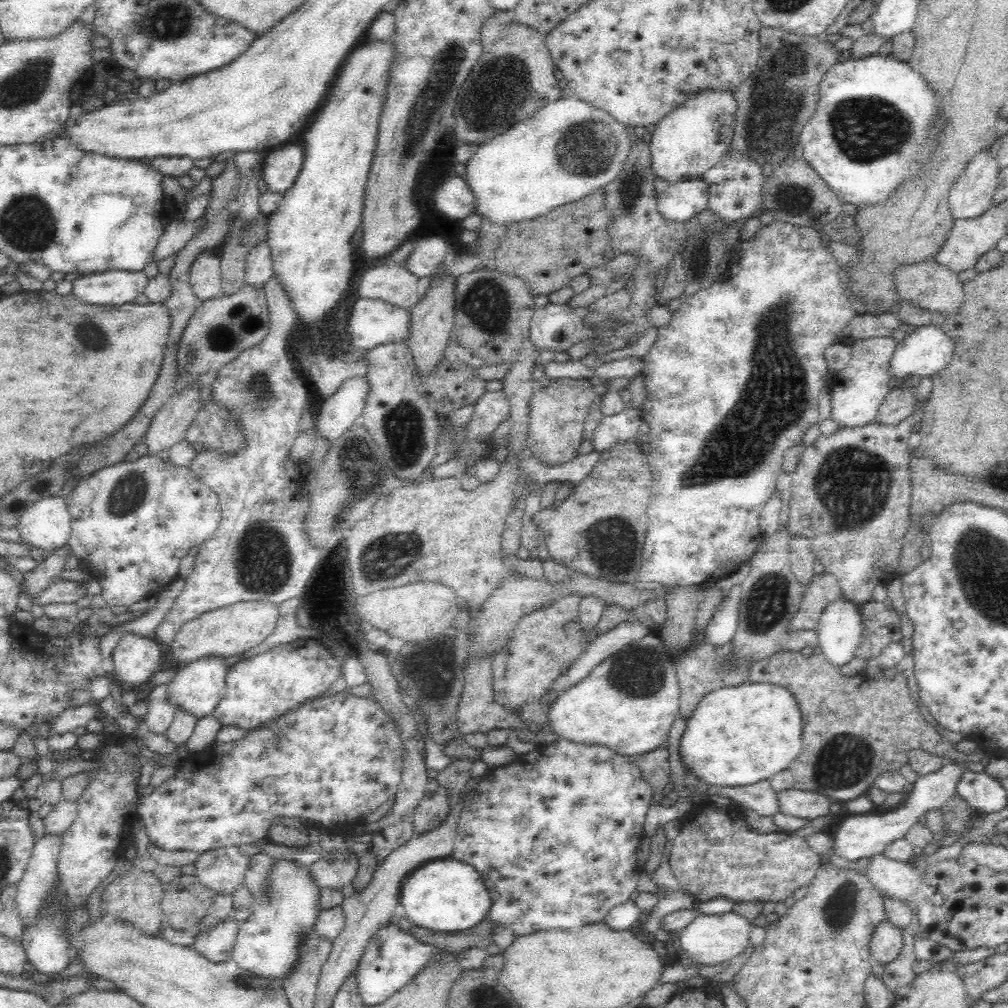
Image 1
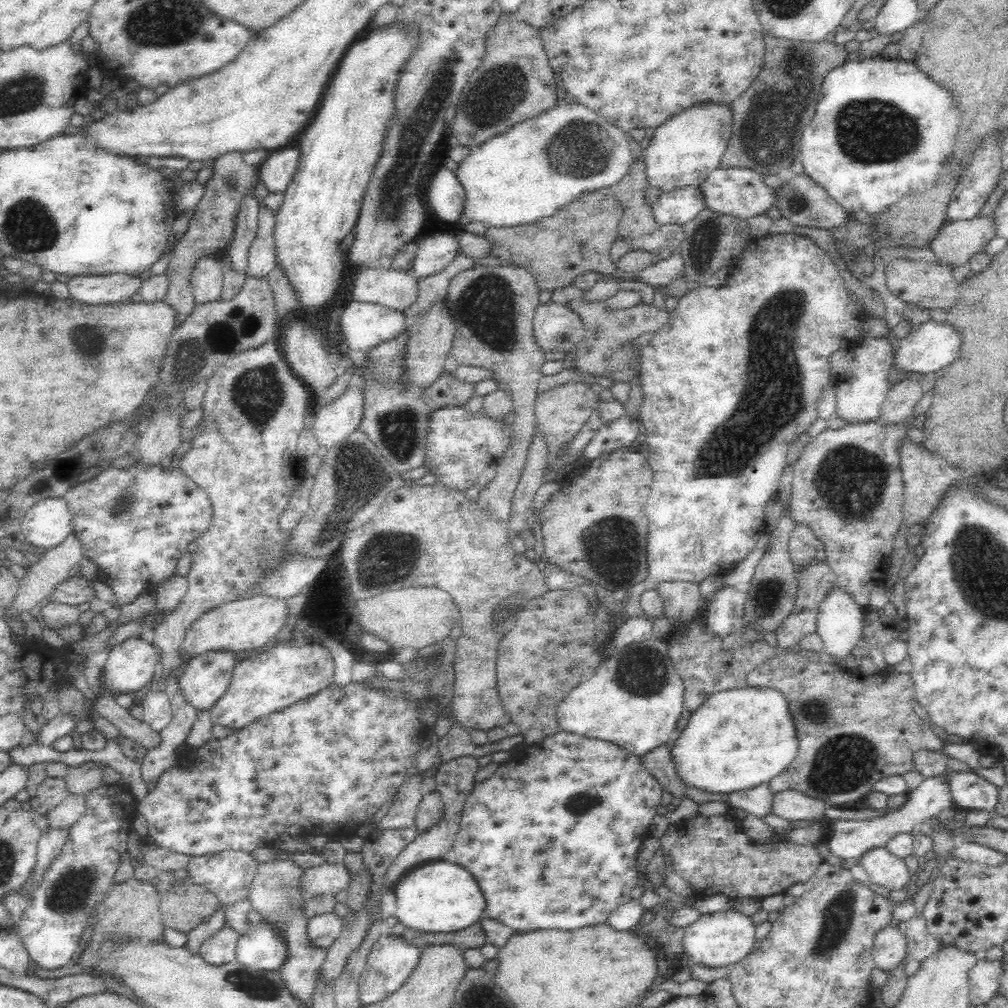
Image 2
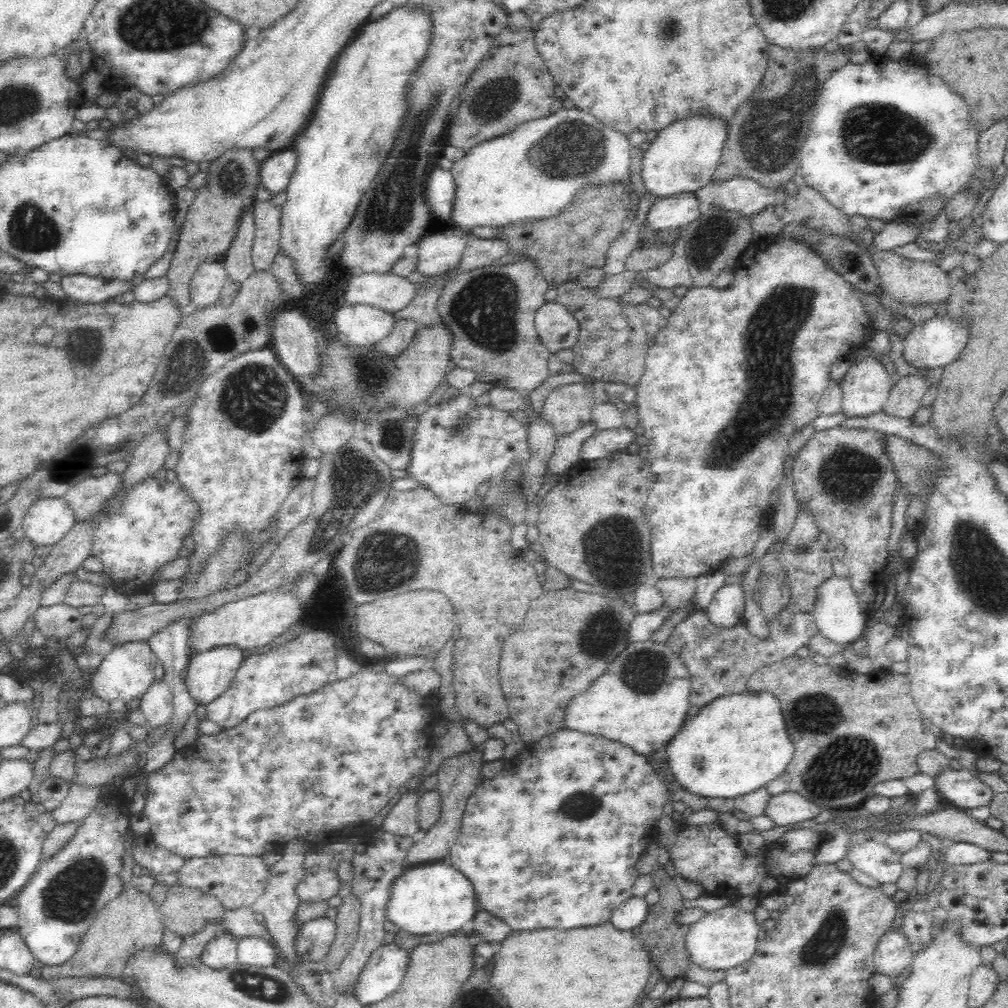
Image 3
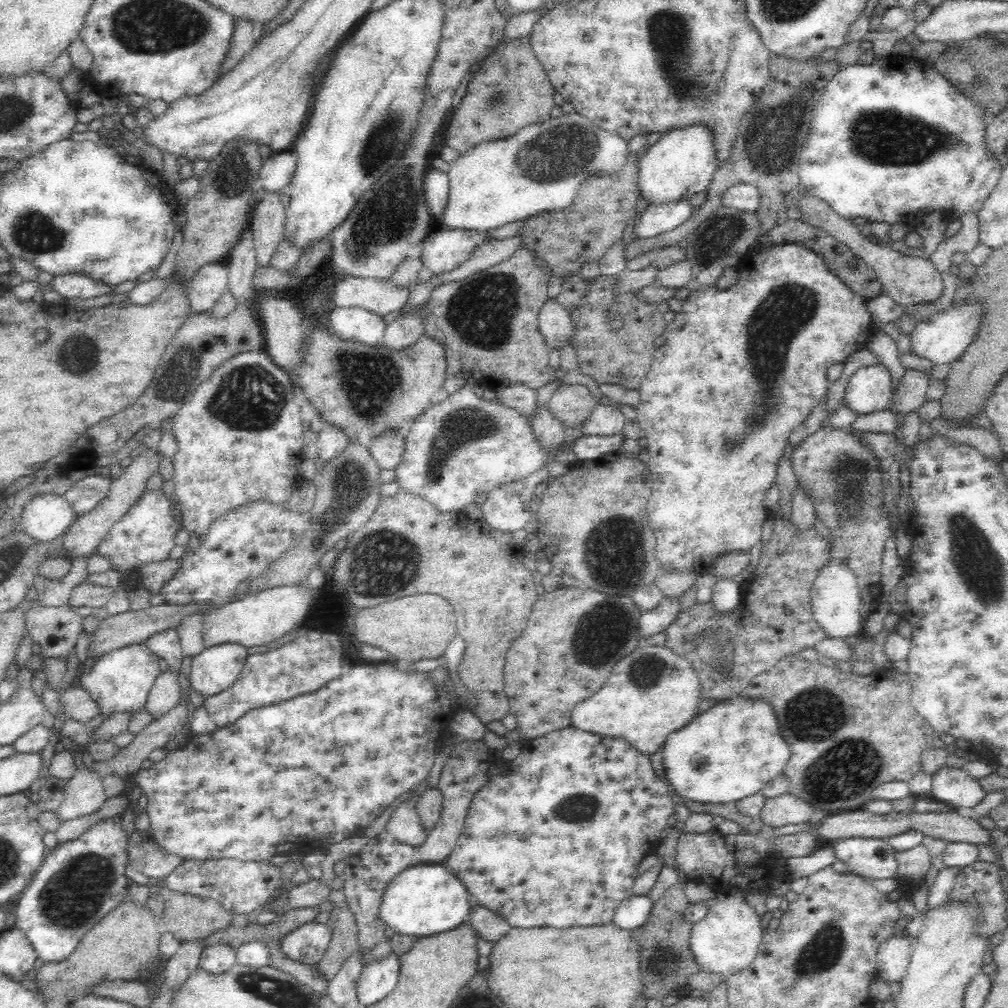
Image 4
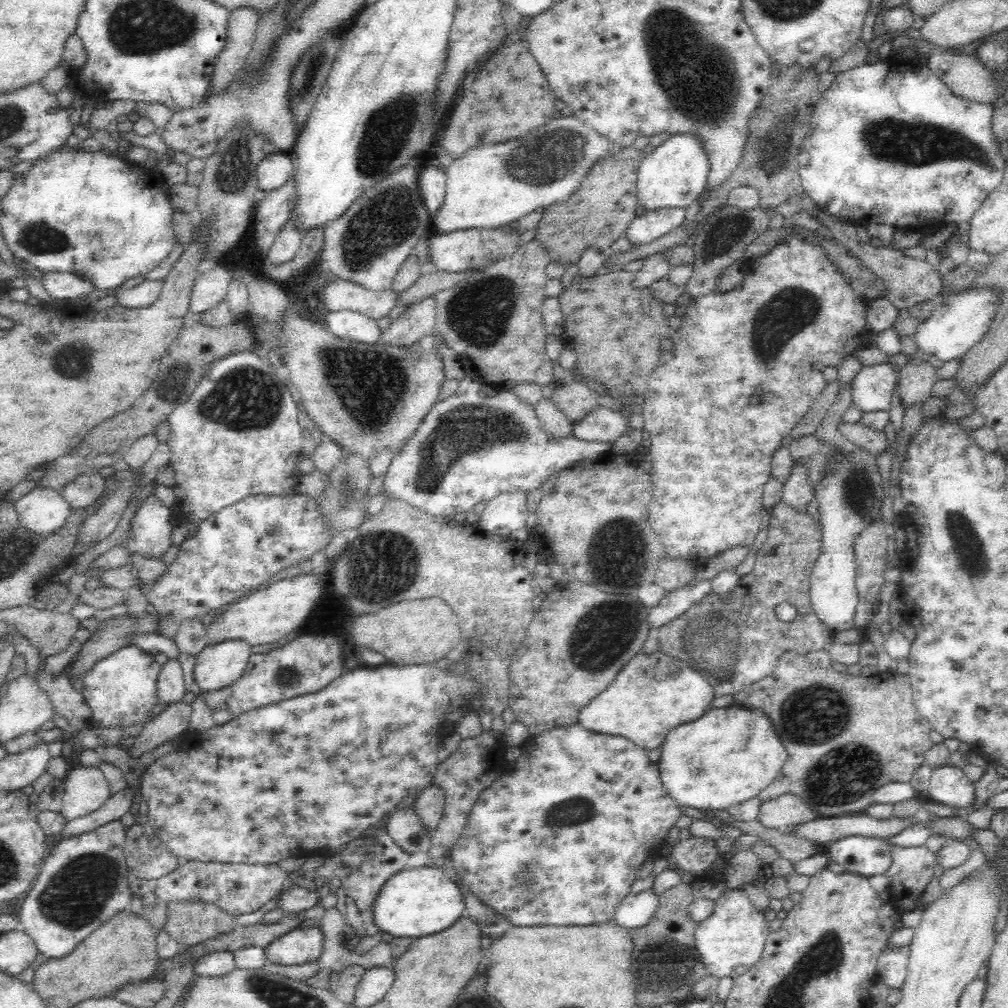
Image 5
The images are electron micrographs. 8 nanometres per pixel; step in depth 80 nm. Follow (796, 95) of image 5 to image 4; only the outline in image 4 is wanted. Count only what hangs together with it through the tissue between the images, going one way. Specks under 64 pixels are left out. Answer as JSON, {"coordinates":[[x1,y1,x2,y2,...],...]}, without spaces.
{"coordinates":[[770,52,770,74,767,83,760,89,756,100,740,117,737,131,733,136,727,157,720,161,708,185,708,200,694,211,692,218,684,224,664,232,658,236,638,237,627,249,627,260,650,250,666,248,666,246,683,245,688,234,712,212,720,206,721,192,737,182,747,182,756,185,763,196,760,208,755,212,758,231,764,236,778,226,778,208,783,205,785,195,798,188,800,183,799,156,800,149,810,132,812,111,816,101,824,92,828,81,840,70,835,59,822,62,820,56,796,59,786,55]]}

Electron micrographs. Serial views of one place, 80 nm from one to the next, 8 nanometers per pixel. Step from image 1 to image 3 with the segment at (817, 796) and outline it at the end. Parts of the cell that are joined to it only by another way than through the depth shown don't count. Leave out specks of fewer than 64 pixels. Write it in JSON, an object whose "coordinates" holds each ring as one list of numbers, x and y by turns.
{"coordinates":[[785,791,771,796,764,814,774,822,775,826,786,826,816,818,823,809,824,806,796,792]]}

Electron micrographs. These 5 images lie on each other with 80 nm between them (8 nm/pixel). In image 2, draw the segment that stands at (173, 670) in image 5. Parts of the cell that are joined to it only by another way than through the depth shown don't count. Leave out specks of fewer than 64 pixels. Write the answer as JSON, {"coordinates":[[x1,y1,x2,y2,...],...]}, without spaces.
{"coordinates":[[147,688,142,694,138,701,144,710,143,722,148,724,153,732,160,733,173,717,167,693]]}

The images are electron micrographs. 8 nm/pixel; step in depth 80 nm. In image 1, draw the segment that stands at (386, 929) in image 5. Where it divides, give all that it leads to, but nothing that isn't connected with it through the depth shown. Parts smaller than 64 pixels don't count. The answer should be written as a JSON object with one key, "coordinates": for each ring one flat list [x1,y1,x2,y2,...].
{"coordinates":[[450,857,434,859,422,864,402,882,400,903,404,917,412,924,444,932,468,930,488,918,492,895,480,871,468,861]]}

